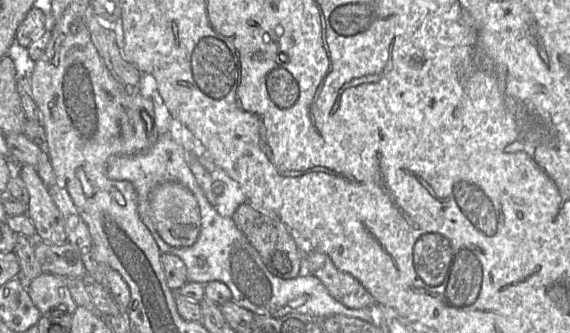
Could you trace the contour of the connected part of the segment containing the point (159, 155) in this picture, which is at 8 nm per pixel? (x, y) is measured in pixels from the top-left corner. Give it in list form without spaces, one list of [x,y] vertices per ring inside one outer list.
[[[170,133],[158,135],[156,143],[147,151],[135,155],[121,155],[113,156],[110,158],[107,164],[106,174],[109,179],[116,181],[130,181],[137,192],[138,213],[152,234],[156,244],[158,245],[161,254],[172,254],[172,248],[168,245],[158,234],[150,209],[150,194],[154,188],[158,185],[166,182],[176,182],[187,187],[196,197],[197,194],[194,191],[194,185],[199,189],[199,185],[185,160],[185,149],[182,145],[175,142]]]

